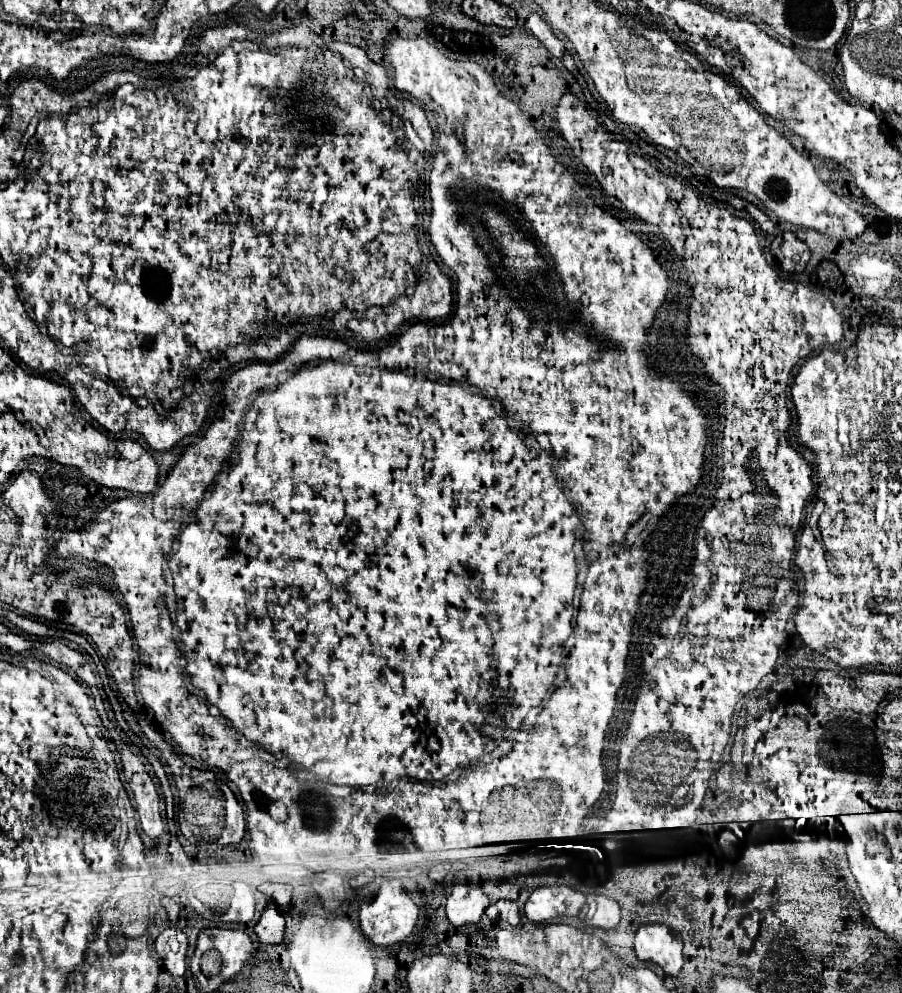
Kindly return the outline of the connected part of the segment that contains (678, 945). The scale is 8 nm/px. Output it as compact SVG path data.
M643 924L635 934L635 952L639 960L659 964L669 976L683 968L683 938L663 924Z

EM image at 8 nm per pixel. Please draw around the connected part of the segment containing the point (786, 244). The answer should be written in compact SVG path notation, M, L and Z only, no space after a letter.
M781 232L779 236L775 236L771 244L771 254L785 272L803 272L811 258L809 246L793 232Z

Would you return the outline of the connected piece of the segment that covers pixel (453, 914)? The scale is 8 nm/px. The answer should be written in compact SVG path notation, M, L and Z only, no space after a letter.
M457 882L447 898L445 910L449 922L453 922L455 926L463 926L469 922L479 922L489 904L491 900L487 898L481 886L469 882Z

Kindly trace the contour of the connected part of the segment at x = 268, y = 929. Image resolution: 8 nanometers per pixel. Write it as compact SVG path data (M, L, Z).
M273 902L267 904L265 912L255 924L255 934L265 944L281 944L285 940L285 918Z

